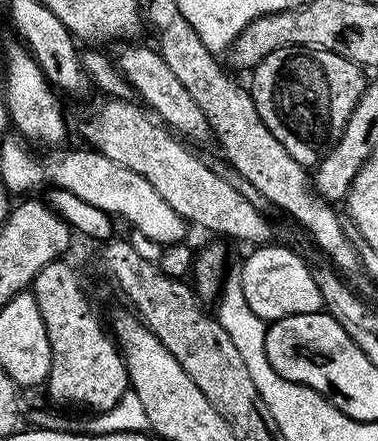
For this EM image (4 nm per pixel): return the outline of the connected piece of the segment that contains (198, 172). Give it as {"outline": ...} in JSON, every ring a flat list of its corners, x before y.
{"outline":[[108,97,102,101,104,103,83,123,83,135,91,142,88,144,94,150,109,157,109,161,117,161,117,165,125,169,133,169,133,173,145,177,145,181,149,181,149,185,153,185,156,193,163,198,165,205,178,213,182,219,186,219,188,224,195,226,196,223,207,231,216,231,219,235,228,235,231,239,240,239,243,243,251,243,250,245,267,245,272,242,270,221,242,195,239,187,221,181,220,177,210,169,206,158,198,159,187,148,190,146,186,142,177,138,166,126,156,122,146,110,143,112,133,105,134,102]]}

